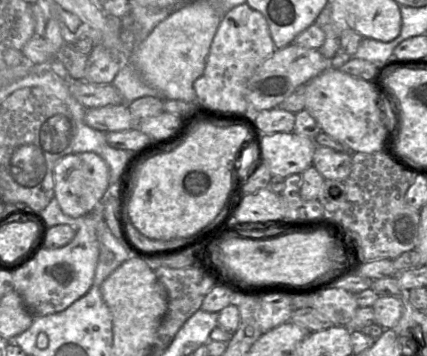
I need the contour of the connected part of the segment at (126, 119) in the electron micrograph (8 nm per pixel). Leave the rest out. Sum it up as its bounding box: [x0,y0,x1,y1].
[85,103,138,132]

